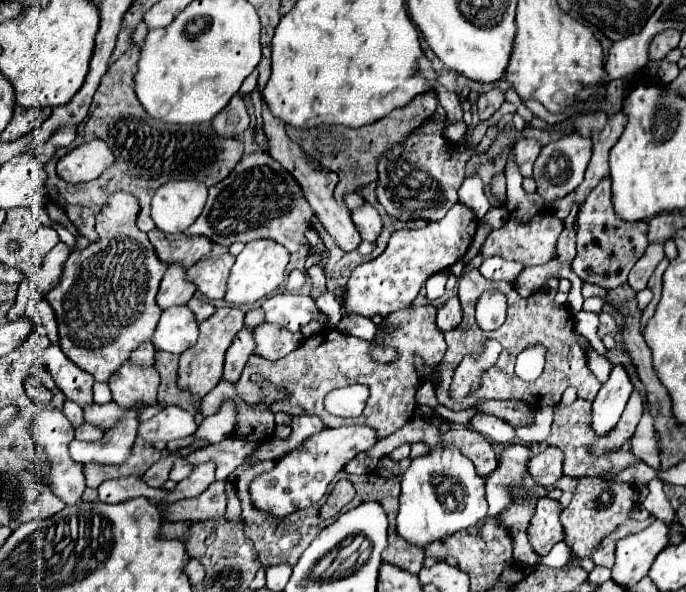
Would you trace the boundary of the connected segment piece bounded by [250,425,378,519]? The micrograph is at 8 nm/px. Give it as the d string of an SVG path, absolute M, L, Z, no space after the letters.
M346 425L336 429L324 429L312 437L308 437L298 449L280 457L276 467L260 477L256 477L250 485L252 501L258 509L270 511L274 517L286 517L296 509L310 507L324 493L334 475L344 469L344 465L356 457L360 451L368 451L378 441L376 429L368 425Z

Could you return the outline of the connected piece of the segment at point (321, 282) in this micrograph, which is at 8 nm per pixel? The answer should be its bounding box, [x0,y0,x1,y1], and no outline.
[307,251,330,300]

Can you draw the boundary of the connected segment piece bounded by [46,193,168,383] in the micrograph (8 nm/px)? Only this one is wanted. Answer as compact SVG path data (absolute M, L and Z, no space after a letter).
M112 195L106 207L96 217L98 241L90 243L78 253L70 253L58 285L46 295L48 303L56 313L60 349L74 365L78 365L82 371L88 371L100 383L108 383L114 371L130 359L130 353L134 349L152 341L156 323L162 315L162 309L156 303L156 293L168 265L156 255L152 243L148 241L148 235L136 227L136 215L138 201L132 195Z

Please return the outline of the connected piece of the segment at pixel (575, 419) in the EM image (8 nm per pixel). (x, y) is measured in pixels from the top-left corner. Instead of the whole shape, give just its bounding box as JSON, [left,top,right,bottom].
[546,405,640,477]

